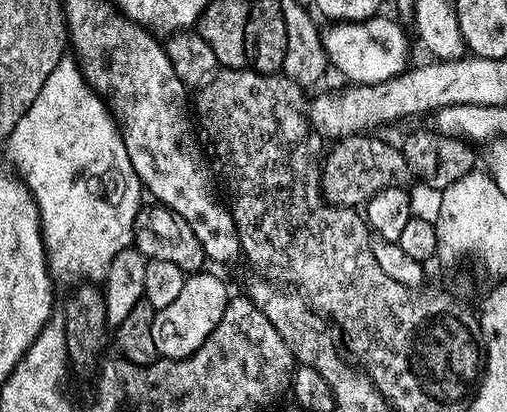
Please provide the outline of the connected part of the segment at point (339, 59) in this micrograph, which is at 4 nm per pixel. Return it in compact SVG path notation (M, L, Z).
M375 16L361 20L338 20L322 30L322 43L329 65L334 66L350 84L371 86L392 80L408 69L410 42L390 18Z

